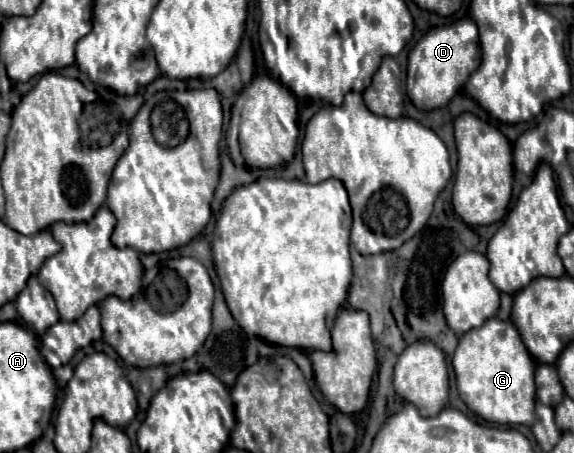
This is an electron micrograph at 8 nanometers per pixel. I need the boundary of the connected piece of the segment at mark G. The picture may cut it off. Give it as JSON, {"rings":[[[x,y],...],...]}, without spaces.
{"rings":[[[490,318],[482,326],[460,336],[452,358],[460,398],[466,406],[494,424],[534,424],[534,358],[524,348],[510,320]]]}

